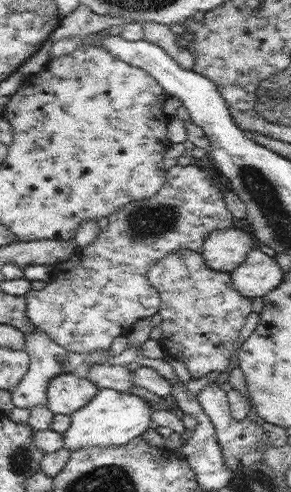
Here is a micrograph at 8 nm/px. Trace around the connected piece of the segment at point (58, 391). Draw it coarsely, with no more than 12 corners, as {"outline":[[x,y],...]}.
{"outline":[[81,372],[49,381],[55,415],[83,408],[100,389]]}

